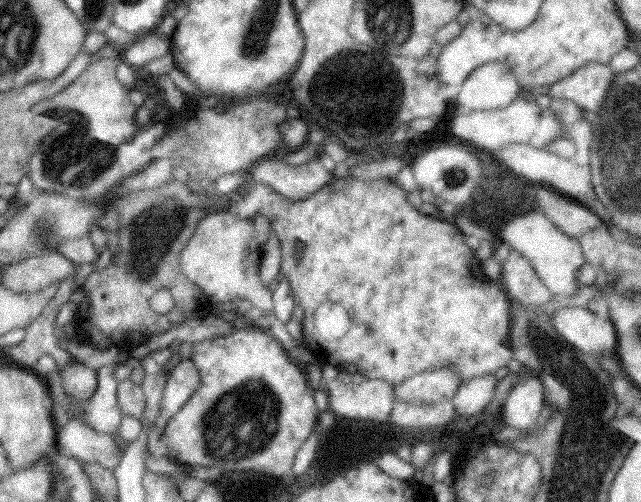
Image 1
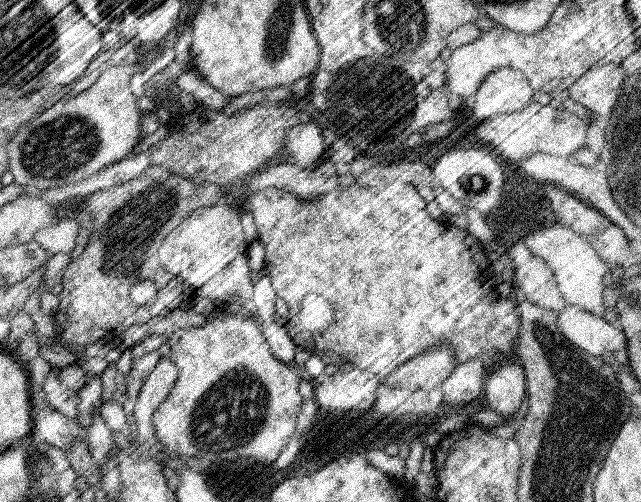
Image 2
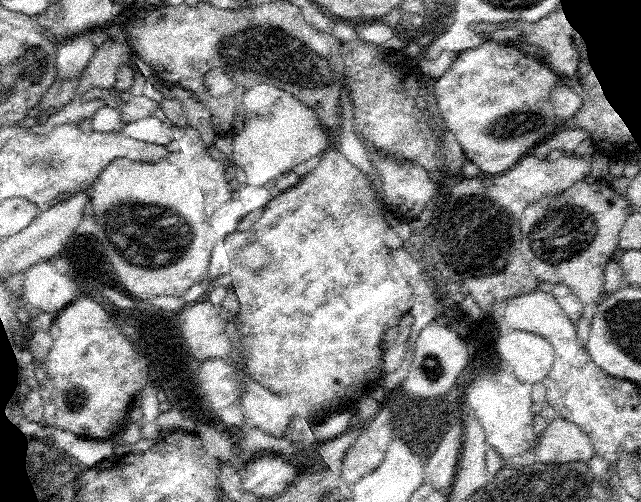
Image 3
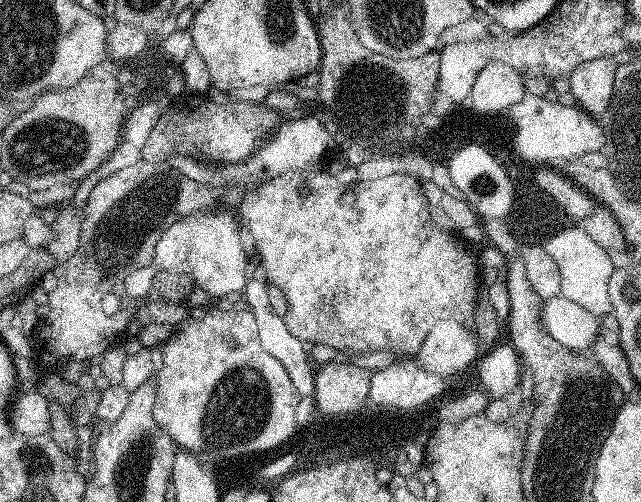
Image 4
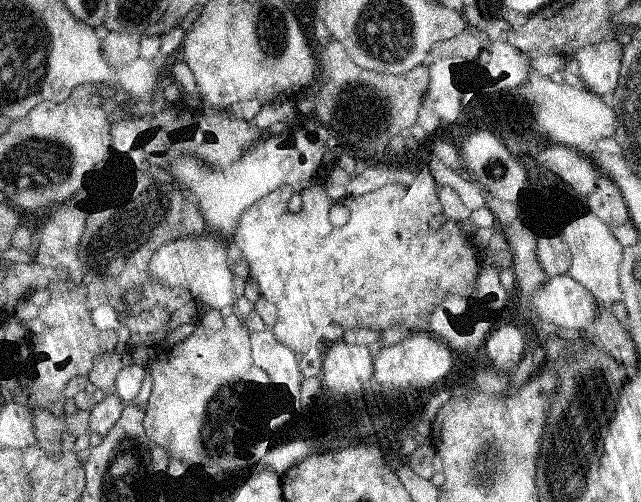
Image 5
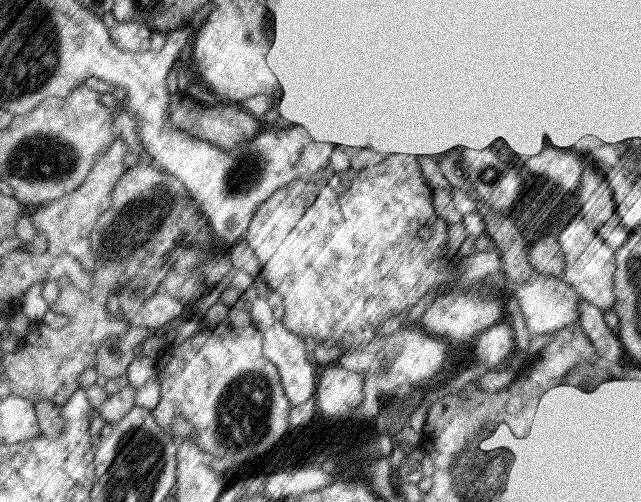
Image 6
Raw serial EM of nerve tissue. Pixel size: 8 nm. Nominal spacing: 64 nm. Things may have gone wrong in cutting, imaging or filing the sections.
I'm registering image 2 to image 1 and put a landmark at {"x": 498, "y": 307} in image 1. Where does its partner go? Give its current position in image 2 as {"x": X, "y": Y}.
{"x": 513, "y": 315}

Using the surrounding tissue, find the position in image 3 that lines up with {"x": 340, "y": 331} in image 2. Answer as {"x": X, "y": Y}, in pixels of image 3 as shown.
{"x": 246, "y": 286}

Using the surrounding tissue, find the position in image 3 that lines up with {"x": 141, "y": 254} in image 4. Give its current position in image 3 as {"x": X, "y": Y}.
{"x": 251, "y": 72}

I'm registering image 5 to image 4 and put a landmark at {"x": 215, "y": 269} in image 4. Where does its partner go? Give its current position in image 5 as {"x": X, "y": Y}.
{"x": 207, "y": 285}

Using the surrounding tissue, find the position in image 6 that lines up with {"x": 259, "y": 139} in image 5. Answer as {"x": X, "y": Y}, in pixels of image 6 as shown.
{"x": 268, "y": 135}

